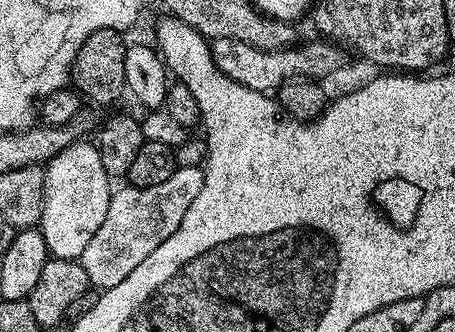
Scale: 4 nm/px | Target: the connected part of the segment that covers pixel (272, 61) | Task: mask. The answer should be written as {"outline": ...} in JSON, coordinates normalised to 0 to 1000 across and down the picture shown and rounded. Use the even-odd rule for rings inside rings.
{"outline":[[[477,117],[464,123],[464,163],[481,217],[503,238],[565,274],[593,283],[611,271],[629,244],[651,238],[712,238],[754,184],[756,151],[734,130],[710,117],[690,117],[677,136],[580,154],[565,142],[547,142],[547,130],[530,130],[512,117]]]}

